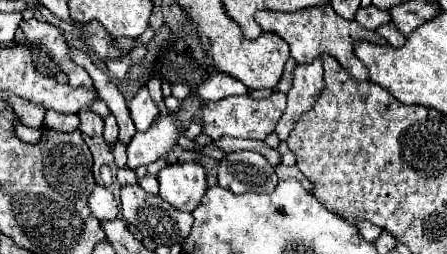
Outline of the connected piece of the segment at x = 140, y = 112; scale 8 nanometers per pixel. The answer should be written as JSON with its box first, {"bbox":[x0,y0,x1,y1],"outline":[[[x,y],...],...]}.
{"bbox":[129,86,159,132],"outline":[[[141,86],[139,92],[133,96],[133,100],[129,102],[129,112],[137,132],[145,132],[151,126],[151,122],[159,116],[159,106],[149,96],[147,86]]]}

